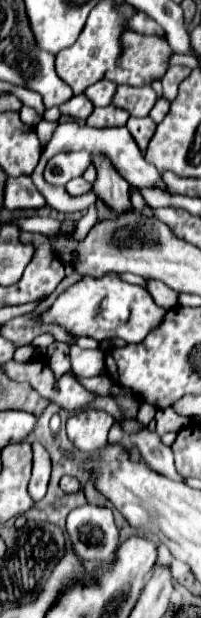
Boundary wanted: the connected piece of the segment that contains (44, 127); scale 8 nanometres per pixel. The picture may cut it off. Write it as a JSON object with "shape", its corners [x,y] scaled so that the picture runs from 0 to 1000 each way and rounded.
{"shape":[[[209,193],[179,202],[179,215],[189,215],[199,228],[239,228],[239,218],[259,218],[259,212],[279,209],[279,202],[289,202],[289,196],[229,196],[229,193]]]}

